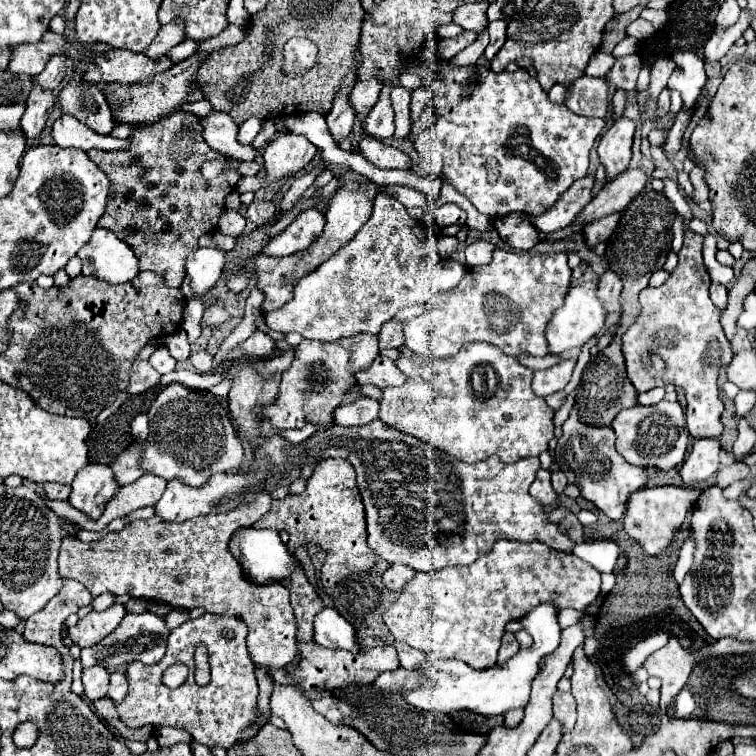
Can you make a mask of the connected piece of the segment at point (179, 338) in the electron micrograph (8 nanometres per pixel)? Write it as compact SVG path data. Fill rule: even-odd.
M176 330L172 336L166 336L164 344L178 362L182 362L190 356L190 344L188 344L188 336L184 330Z

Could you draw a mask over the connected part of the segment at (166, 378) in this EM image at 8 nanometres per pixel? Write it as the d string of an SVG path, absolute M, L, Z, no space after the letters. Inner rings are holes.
M176 368L174 372L170 374L164 374L160 378L160 386L168 386L172 382L178 382L190 390L208 390L210 386L222 382L224 374L222 372L216 372L216 374L200 374L200 372L190 372L190 370L184 370L184 368Z

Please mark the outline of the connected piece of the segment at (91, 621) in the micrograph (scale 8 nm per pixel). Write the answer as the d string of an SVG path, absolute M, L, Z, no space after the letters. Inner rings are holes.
M114 604L114 606L110 606L110 608L102 610L102 612L92 610L84 618L80 618L76 622L76 626L70 626L68 634L70 634L72 642L78 644L80 648L94 646L104 636L108 636L110 632L114 632L118 628L118 624L122 622L124 616L126 616L126 610L120 604Z

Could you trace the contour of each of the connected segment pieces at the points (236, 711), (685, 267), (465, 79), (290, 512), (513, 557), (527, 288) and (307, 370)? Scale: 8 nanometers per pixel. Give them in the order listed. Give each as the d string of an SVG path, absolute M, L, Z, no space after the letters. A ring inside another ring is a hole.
M204 614L172 630L164 660L160 660L158 664L128 664L126 676L130 680L130 690L128 696L120 704L116 704L116 710L120 720L130 728L140 728L146 724L172 726L190 732L198 744L204 744L210 750L214 746L228 748L260 716L258 684L254 670L256 668L246 650L246 624L238 618ZM228 632L232 632L232 638L228 638ZM198 644L204 644L208 650L208 664L212 676L206 686L198 686L194 682L194 652ZM174 664L186 664L190 672L186 682L172 690L164 686L162 676L166 668Z
M664 178L664 196L674 204L676 212L686 218L684 246L678 252L678 266L660 288L644 288L640 292L642 312L624 334L626 372L638 392L656 386L674 384L686 390L686 428L692 438L718 438L722 434L724 404L718 398L718 370L732 360L730 342L720 324L720 308L710 300L710 274L702 258L702 236L688 230L692 218L686 198L676 182Z
M428 42L428 44L422 44L422 48L428 52L426 60L430 64L434 64L436 72L432 78L426 80L426 88L430 84L432 88L432 104L434 104L434 112L436 112L436 132L438 136L442 136L440 140L444 140L444 170L442 174L446 176L446 180L462 194L466 196L474 208L480 212L480 214L486 214L490 218L500 218L500 216L510 216L514 212L520 212L520 214L526 214L528 218L536 218L544 212L548 212L548 208L552 208L552 204L556 204L556 200L560 198L562 192L566 192L572 182L576 182L578 178L584 178L586 172L588 172L588 152L590 148L594 146L596 138L600 136L602 128L604 128L604 118L584 118L584 116L576 116L572 110L568 110L564 104L554 104L548 100L546 92L540 88L540 82L536 80L536 76L530 76L528 70L516 70L516 72L492 72L488 66L456 66L452 64L452 60L444 60L440 56L440 50L438 50L438 42Z
M326 458L320 460L314 474L308 478L304 494L288 494L282 500L274 500L270 510L254 524L256 528L272 528L272 530L286 530L290 534L288 548L290 552L302 544L318 544L326 552L326 560L322 568L325 588L335 588L346 576L364 572L378 562L378 556L366 544L366 520L364 520L364 506L356 488L356 472L348 460L342 458Z
M498 540L492 552L480 556L470 566L446 566L436 572L416 572L416 576L404 586L398 600L384 612L384 624L398 642L406 642L412 648L422 650L430 658L456 658L472 668L496 666L496 654L504 634L504 626L510 620L520 620L534 606L546 600L556 600L558 608L584 610L600 594L600 572L596 572L584 560L572 554L556 552L542 542L512 542Z
M496 248L490 264L468 268L442 258L442 264L432 274L432 298L424 304L406 306L393 319L402 322L406 348L434 360L450 358L462 344L476 340L490 342L508 356L546 356L548 342L544 340L544 330L548 328L548 320L552 320L552 312L564 304L570 276L572 270L568 268L566 252L536 254ZM436 292L442 294L434 298Z
M356 334L344 340L334 342L318 342L318 340L302 340L296 348L292 366L282 374L280 396L276 404L264 408L264 418L270 420L276 428L302 428L304 424L324 424L332 422L332 414L336 406L340 406L342 398L356 384L354 374L358 370L368 368L372 360L378 356L378 338L372 334Z

